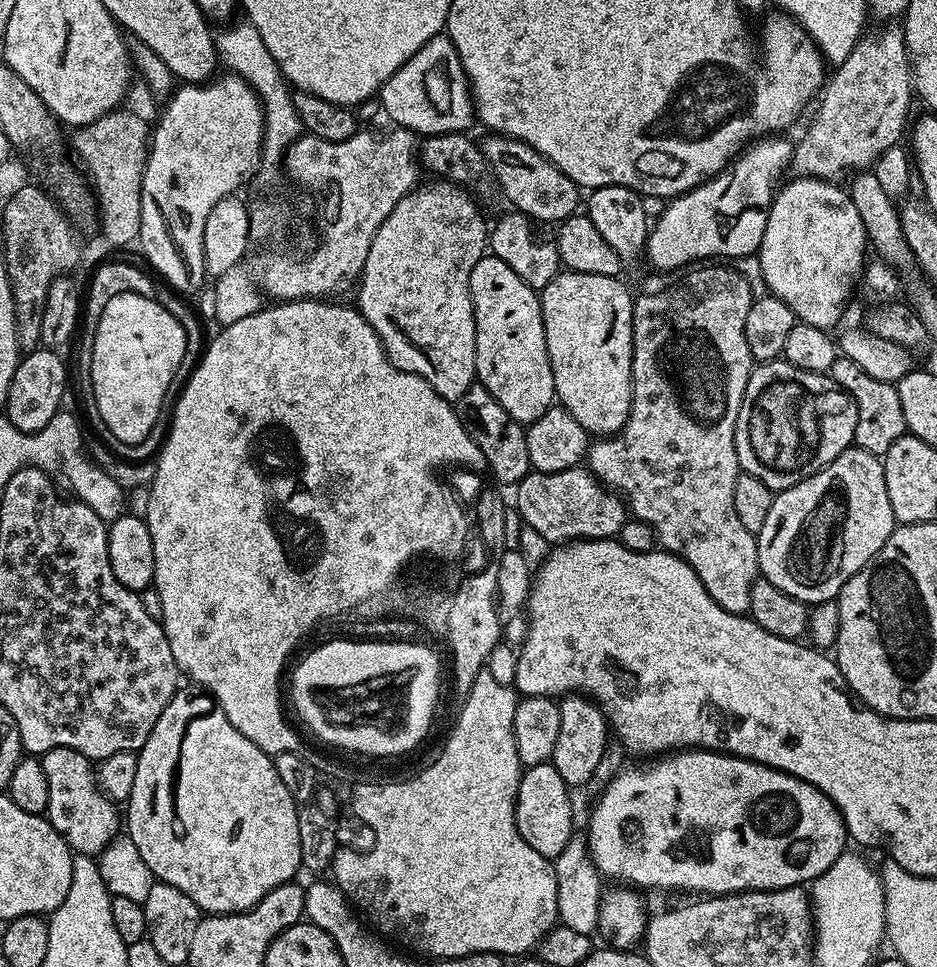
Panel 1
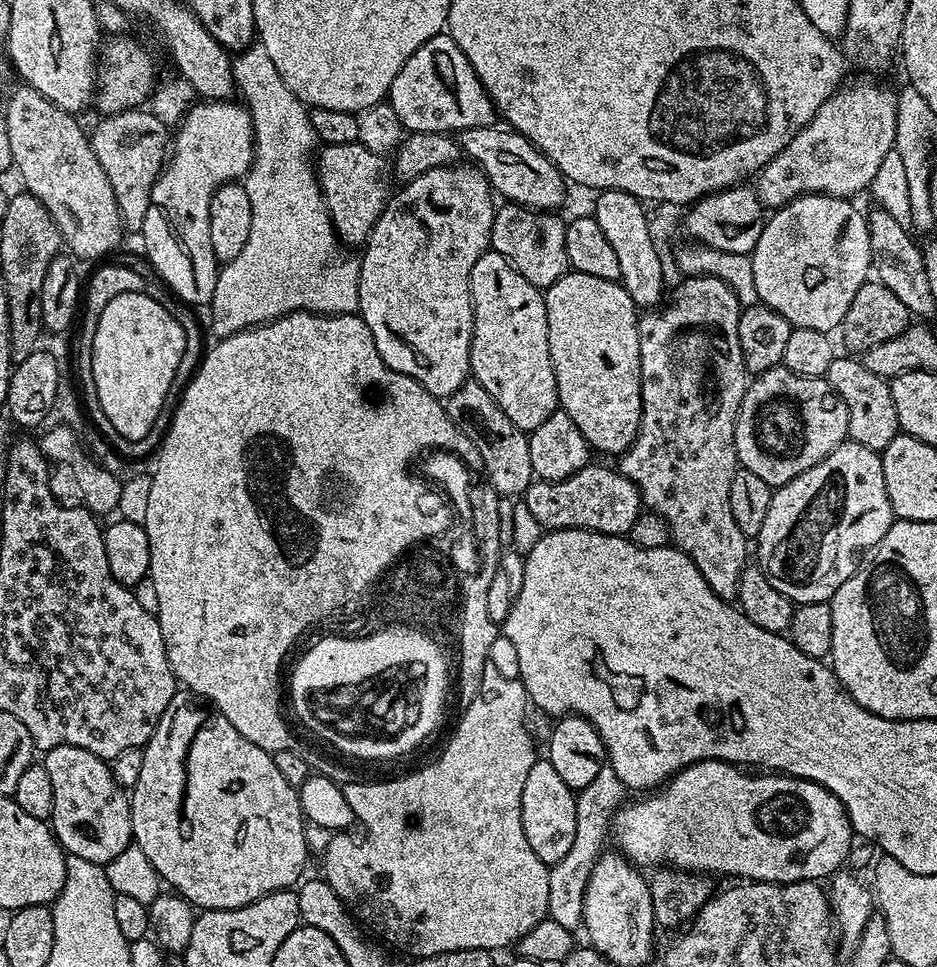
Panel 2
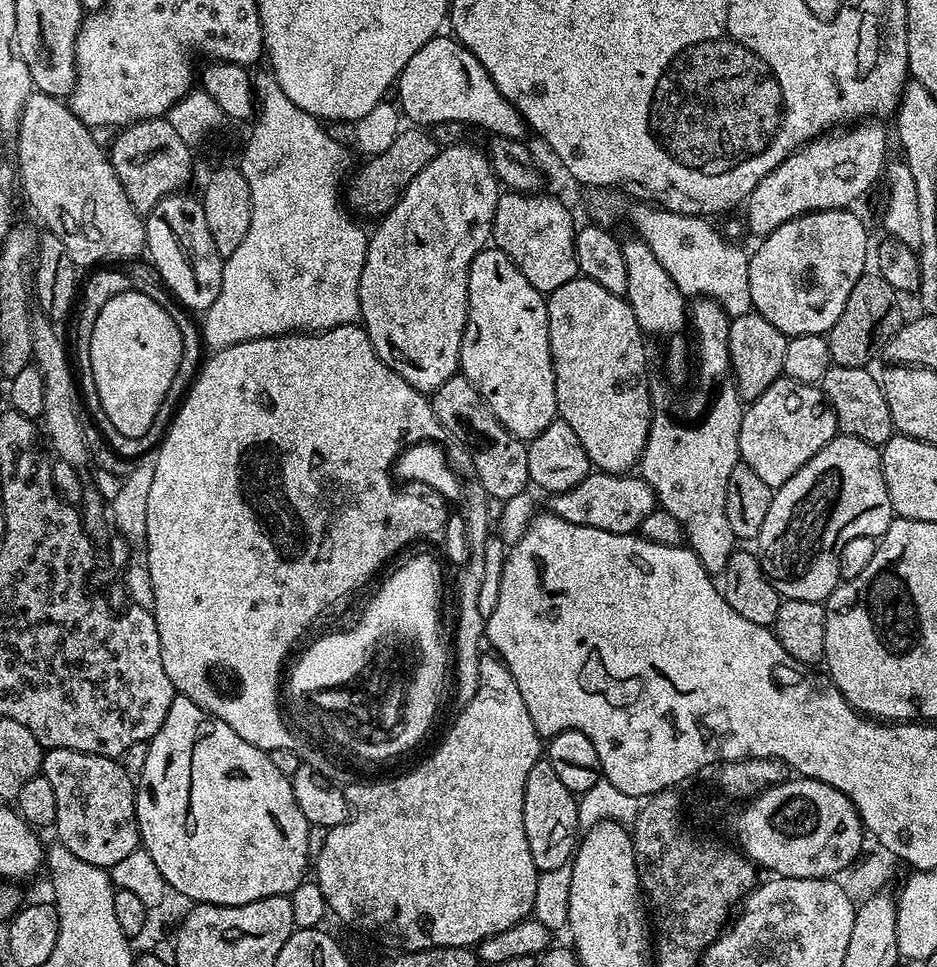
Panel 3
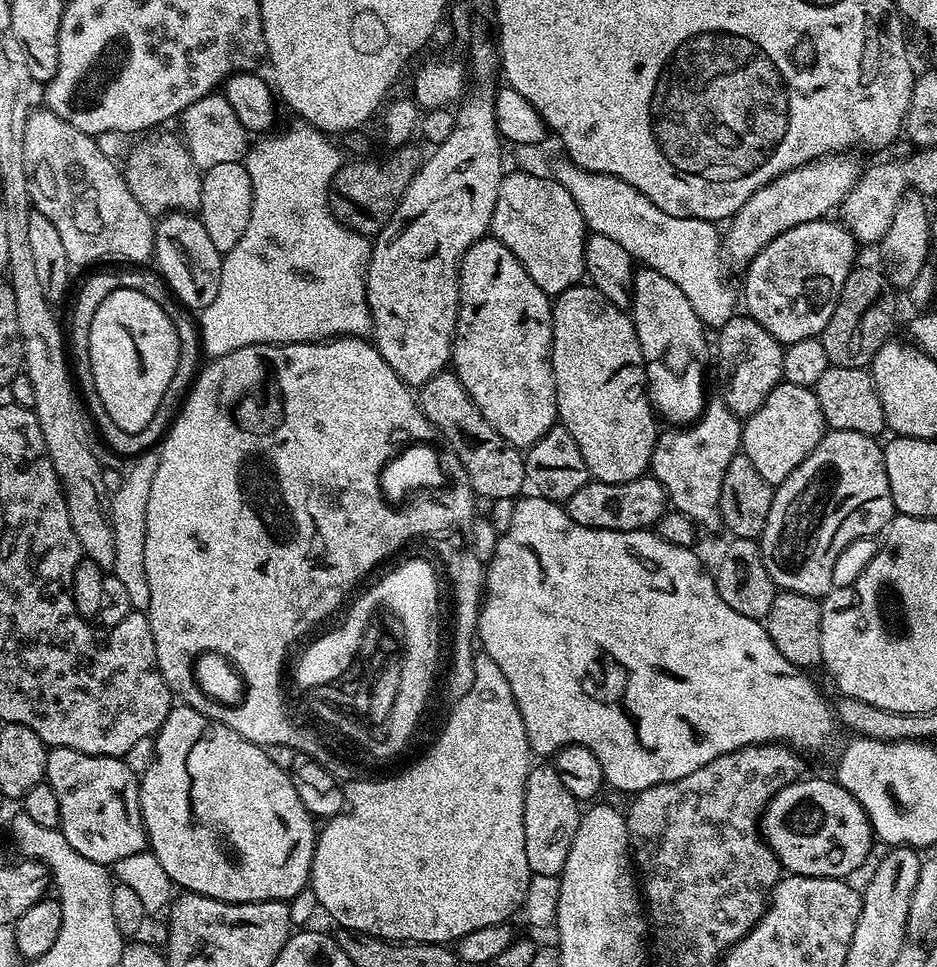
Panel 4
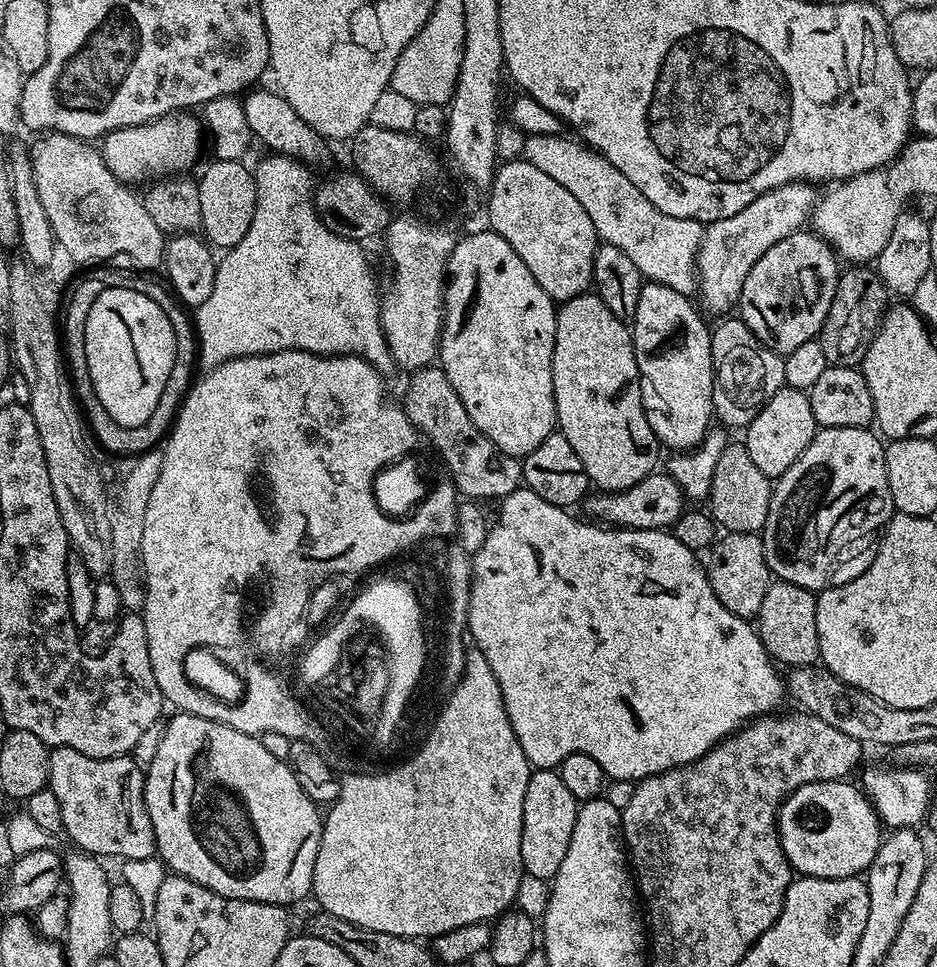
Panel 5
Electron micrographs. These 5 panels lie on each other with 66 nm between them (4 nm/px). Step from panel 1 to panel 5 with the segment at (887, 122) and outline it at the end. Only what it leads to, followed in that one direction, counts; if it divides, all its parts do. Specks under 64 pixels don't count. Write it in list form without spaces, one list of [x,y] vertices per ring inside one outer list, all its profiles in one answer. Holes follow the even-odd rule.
[[[808,182],[783,184],[766,194],[762,194],[754,202],[750,202],[750,206],[746,206],[746,210],[738,210],[738,214],[734,214],[730,218],[714,220],[704,228],[704,236],[701,238],[700,248],[696,256],[696,274],[698,277],[698,296],[704,299],[705,305],[703,304],[703,307],[705,309],[708,307],[712,312],[728,314],[731,313],[728,312],[731,308],[733,311],[739,305],[742,282],[746,282],[746,274],[750,274],[754,262],[758,262],[758,258],[762,258],[762,254],[766,254],[766,250],[770,250],[770,246],[782,242],[782,238],[786,238],[790,234],[801,231],[809,223],[812,211],[816,208],[818,201],[818,192],[812,188],[815,187]]]

